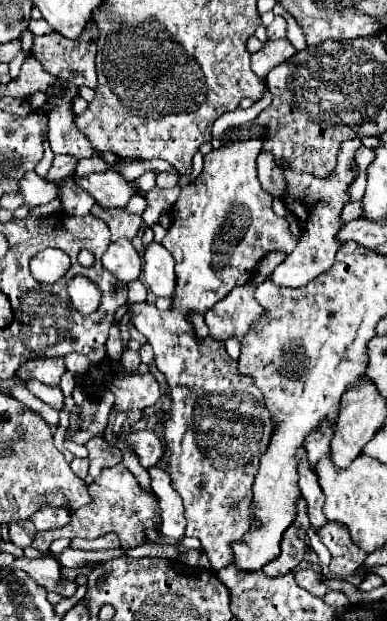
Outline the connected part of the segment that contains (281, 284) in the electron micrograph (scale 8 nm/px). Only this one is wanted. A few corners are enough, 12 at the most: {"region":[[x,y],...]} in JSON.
{"region":[[344,140],[336,172],[316,178],[284,160],[284,204],[302,222],[298,248],[268,278],[306,286],[334,264],[340,210],[360,146]]}

